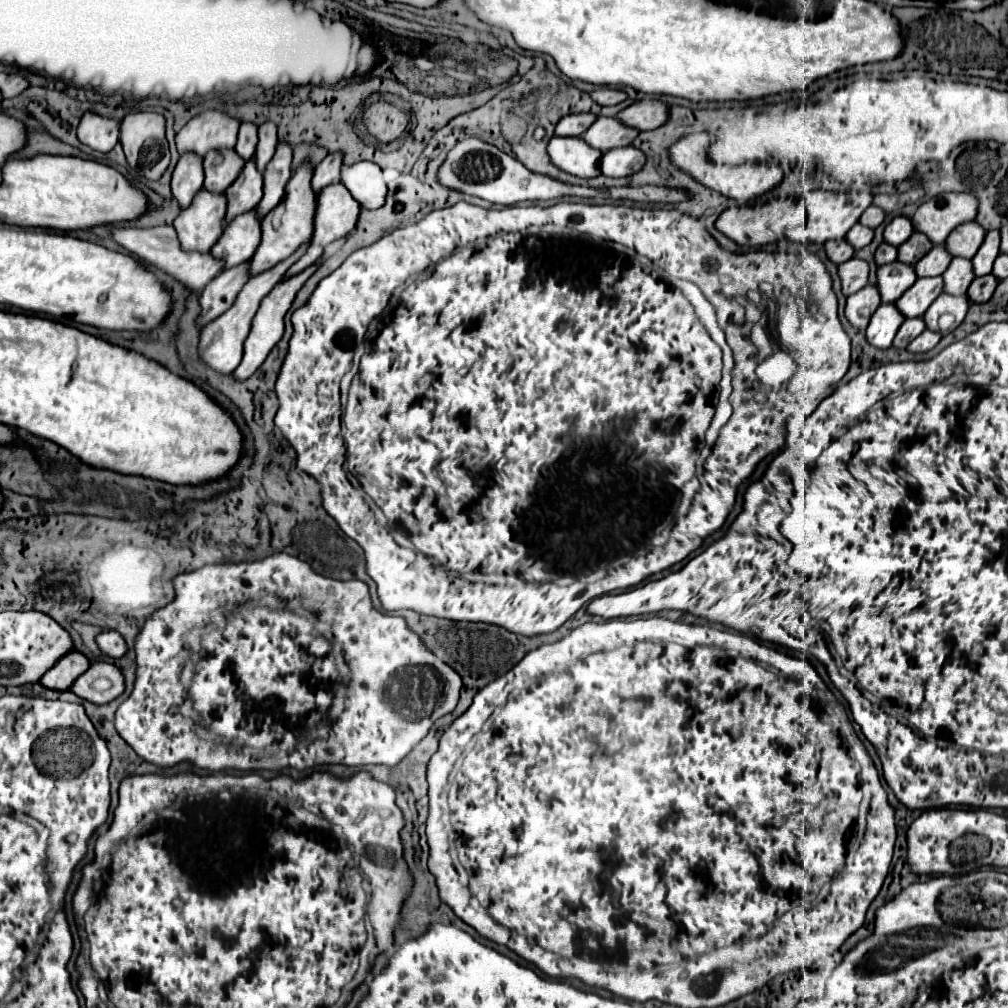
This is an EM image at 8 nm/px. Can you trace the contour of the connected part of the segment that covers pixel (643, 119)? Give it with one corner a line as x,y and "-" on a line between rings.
640,100
618,112
616,116
622,124
638,130
654,130
662,126
668,118
668,106
658,100

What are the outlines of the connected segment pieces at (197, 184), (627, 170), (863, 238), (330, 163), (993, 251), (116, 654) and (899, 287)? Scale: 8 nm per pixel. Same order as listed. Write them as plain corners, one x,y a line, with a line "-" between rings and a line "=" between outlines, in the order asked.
194,154
180,156
174,174
172,174
172,194
178,200
180,208
188,208
204,182
204,172
202,172
202,158
=
632,146
626,148
614,148
606,152
600,160
600,170
604,176
620,178
620,176
632,176
638,172
646,162
646,156
=
854,224
854,228
850,228
850,232
846,234
846,242
850,242
850,246
854,250
860,250
864,246
868,246
874,238
874,230
862,226
862,224
=
328,154
316,168
312,176
312,190
318,194
322,188
334,184
340,180
340,166
342,166
342,154
=
998,230
986,232
986,238
984,238
980,250
972,258
972,266
974,266
976,276
986,276
992,272
992,264
994,264
996,256
1000,254
998,246
1000,246
1000,232
=
114,630
110,632
100,632
96,636
96,644
98,648
106,654
106,656
112,656
112,658
120,658
124,652
126,652
126,642
122,640
122,636
=
902,262
880,266
876,276
878,276
878,292
882,298
882,304
896,302
916,282
914,266
908,266

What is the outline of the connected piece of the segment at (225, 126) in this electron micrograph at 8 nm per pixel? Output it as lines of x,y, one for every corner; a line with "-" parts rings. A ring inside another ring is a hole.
206,110
194,116
178,134
176,146
178,154
194,152
198,156
206,156
210,150
226,150
236,146
240,122
230,118
218,110

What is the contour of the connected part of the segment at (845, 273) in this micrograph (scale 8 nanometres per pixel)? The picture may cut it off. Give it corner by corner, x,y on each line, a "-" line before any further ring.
852,258
838,266
838,276
842,280
842,294
852,296
868,282
868,262

